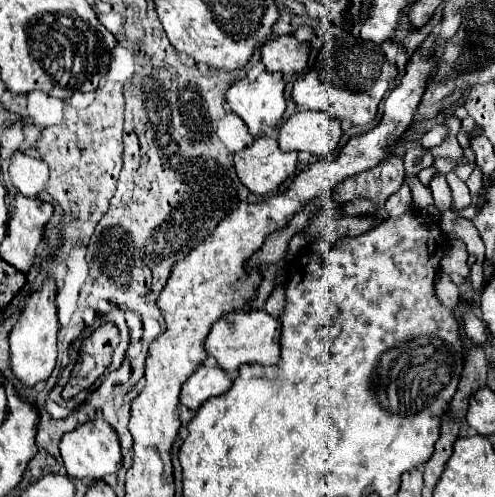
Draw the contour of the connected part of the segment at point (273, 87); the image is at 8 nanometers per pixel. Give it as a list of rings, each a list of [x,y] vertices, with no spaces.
[[[263,71],[257,79],[249,81],[247,77],[245,79],[239,79],[235,81],[229,91],[227,91],[227,103],[231,105],[231,109],[245,121],[247,129],[251,135],[259,135],[261,129],[265,127],[277,127],[283,113],[285,113],[285,97],[283,97],[283,91],[285,91],[285,83],[283,83],[283,73],[269,73],[269,71]]]

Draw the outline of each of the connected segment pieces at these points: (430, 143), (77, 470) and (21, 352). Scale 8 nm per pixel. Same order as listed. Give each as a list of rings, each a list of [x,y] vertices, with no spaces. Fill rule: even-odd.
[[[435,125],[435,127],[431,127],[429,131],[425,131],[425,133],[421,135],[421,145],[423,145],[425,149],[437,147],[437,145],[443,143],[445,135],[447,135],[447,133],[445,133],[445,127],[443,127],[443,125]]]
[[[89,421],[83,423],[79,427],[75,427],[73,431],[65,433],[61,437],[59,443],[59,451],[65,463],[65,469],[69,473],[69,477],[77,477],[77,479],[103,479],[109,473],[117,473],[119,467],[123,467],[121,463],[121,449],[119,449],[119,437],[115,433],[115,429],[105,423],[105,421]]]
[[[45,277],[43,285],[27,299],[19,321],[9,333],[9,343],[11,343],[11,369],[15,377],[19,377],[27,385],[35,385],[41,381],[47,381],[51,375],[55,361],[57,361],[57,331],[59,331],[59,321],[57,321],[57,307],[55,307],[55,295],[57,295],[57,285],[53,277]]]

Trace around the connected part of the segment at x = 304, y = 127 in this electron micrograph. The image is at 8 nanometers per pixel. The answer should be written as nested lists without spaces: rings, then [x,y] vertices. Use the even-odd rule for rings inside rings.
[[[297,111],[279,127],[277,143],[283,151],[309,151],[327,157],[337,149],[341,135],[339,119],[323,111]]]

